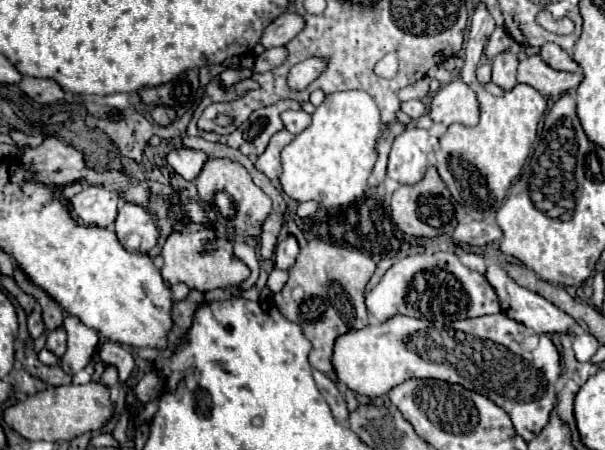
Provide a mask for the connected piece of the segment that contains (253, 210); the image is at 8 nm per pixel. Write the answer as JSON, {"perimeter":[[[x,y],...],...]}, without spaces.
{"perimeter":[[[220,158],[220,160],[208,160],[196,180],[196,186],[198,186],[198,194],[200,198],[206,202],[206,204],[212,204],[212,196],[216,192],[226,192],[232,200],[232,206],[236,210],[236,214],[232,218],[226,220],[226,224],[230,226],[230,230],[234,232],[234,236],[240,236],[240,238],[246,238],[246,236],[258,236],[262,232],[262,224],[266,222],[270,210],[272,210],[272,202],[270,198],[252,182],[250,174],[246,172],[246,168],[238,162],[232,162],[232,160],[226,160],[226,158]]]}

